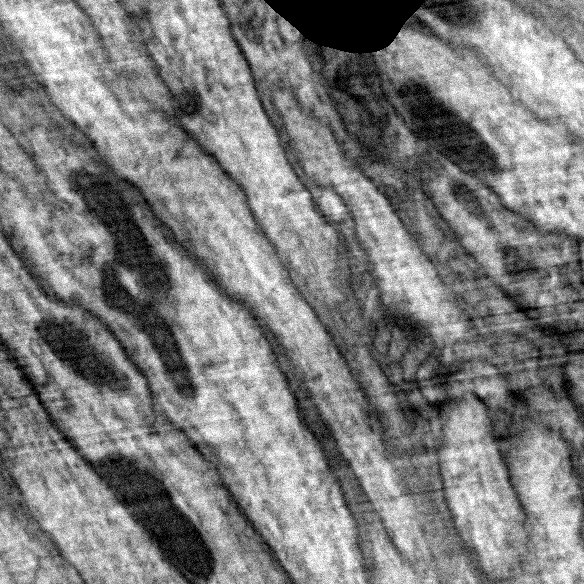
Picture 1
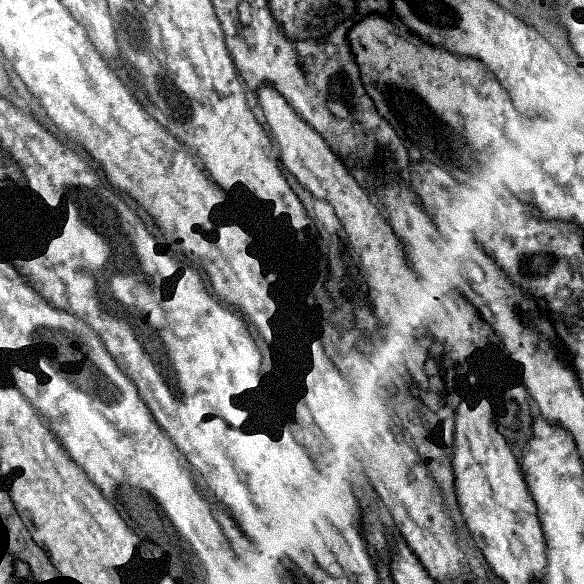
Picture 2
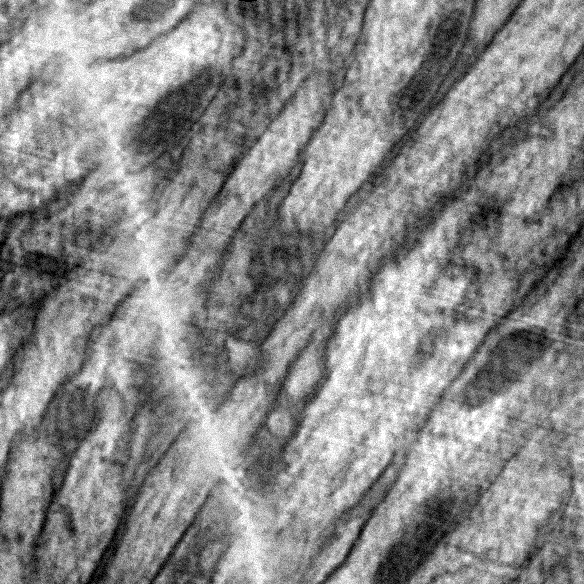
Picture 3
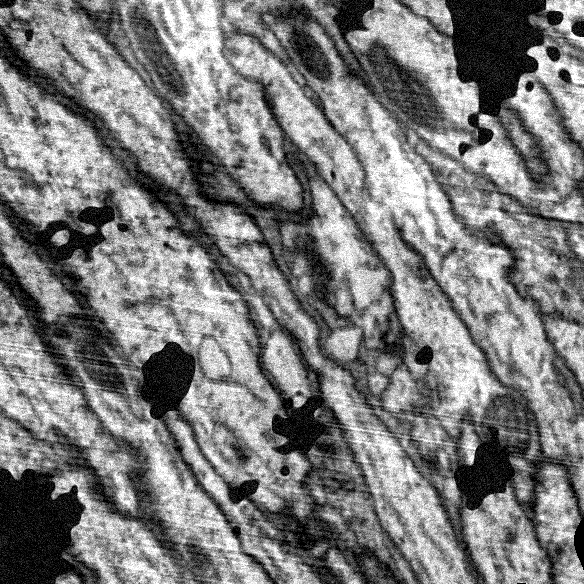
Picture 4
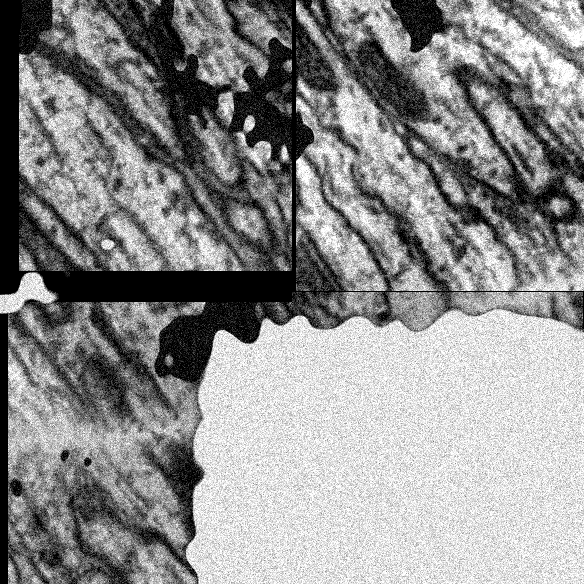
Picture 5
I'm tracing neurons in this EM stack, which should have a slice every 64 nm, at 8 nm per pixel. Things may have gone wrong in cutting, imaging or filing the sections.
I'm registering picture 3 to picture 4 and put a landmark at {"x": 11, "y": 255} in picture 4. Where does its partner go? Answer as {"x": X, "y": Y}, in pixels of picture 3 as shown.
{"x": 576, "y": 268}

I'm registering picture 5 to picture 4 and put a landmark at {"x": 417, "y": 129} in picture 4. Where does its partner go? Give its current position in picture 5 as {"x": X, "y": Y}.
{"x": 411, "y": 130}

